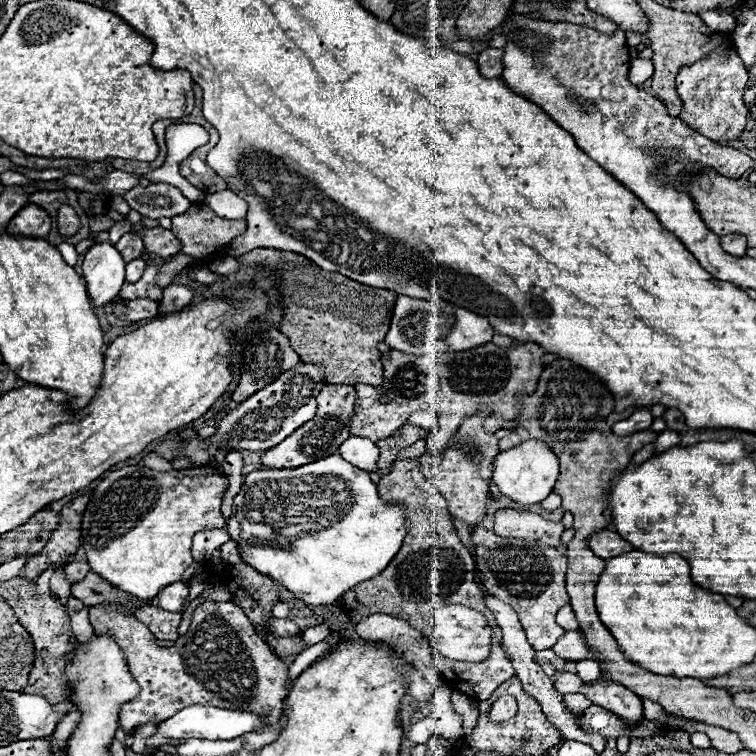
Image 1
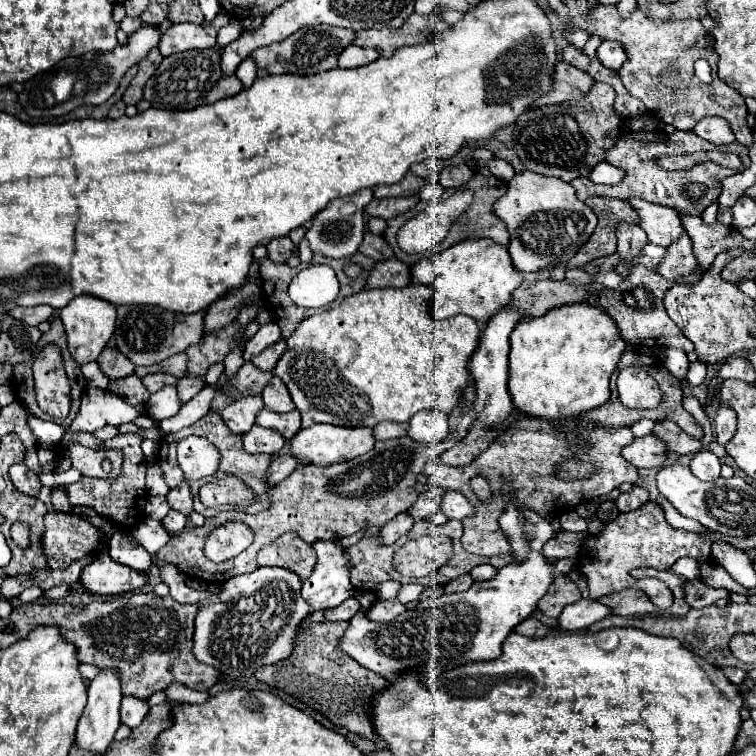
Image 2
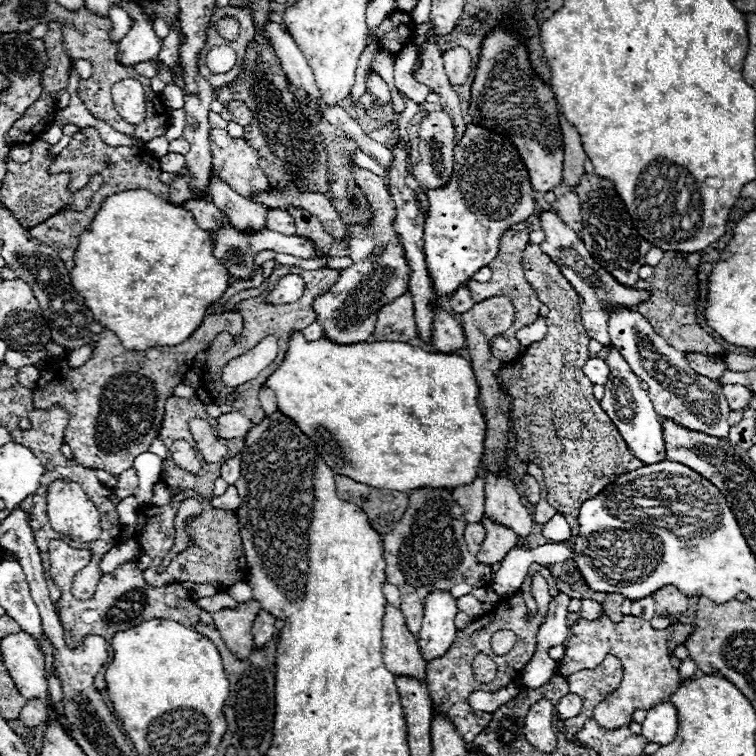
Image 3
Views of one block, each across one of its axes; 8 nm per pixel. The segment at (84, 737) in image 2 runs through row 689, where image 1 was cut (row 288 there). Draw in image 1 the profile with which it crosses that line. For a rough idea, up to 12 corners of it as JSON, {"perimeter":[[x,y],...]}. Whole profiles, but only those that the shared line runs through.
{"perimeter":[[110,242],[82,262],[94,306],[112,302],[124,284],[124,258]]}

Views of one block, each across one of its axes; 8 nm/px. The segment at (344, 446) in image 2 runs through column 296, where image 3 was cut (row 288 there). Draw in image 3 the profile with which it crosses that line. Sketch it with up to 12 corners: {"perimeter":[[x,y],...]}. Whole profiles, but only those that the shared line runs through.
{"perimeter":[[468,126],[430,190],[424,254],[438,296],[490,264],[534,214],[518,150]]}

